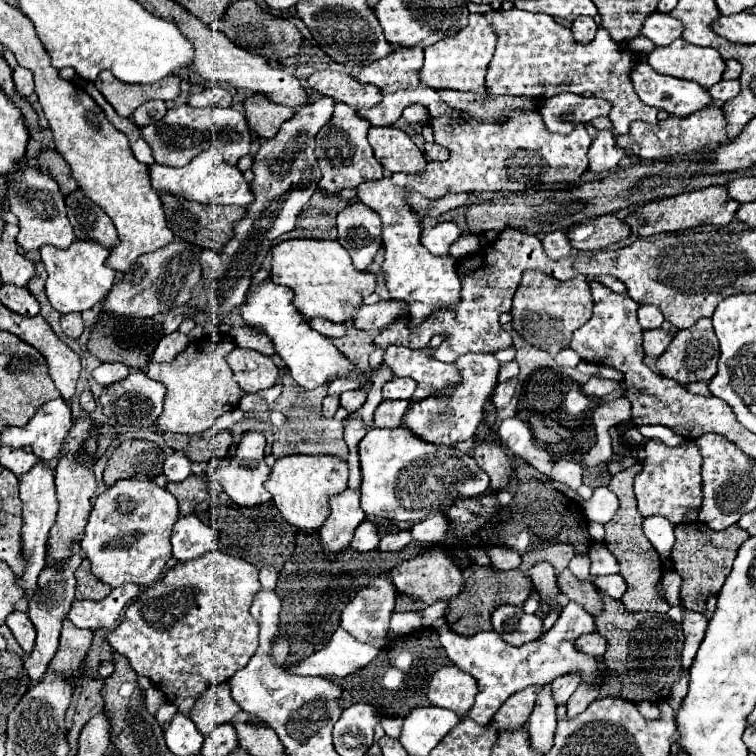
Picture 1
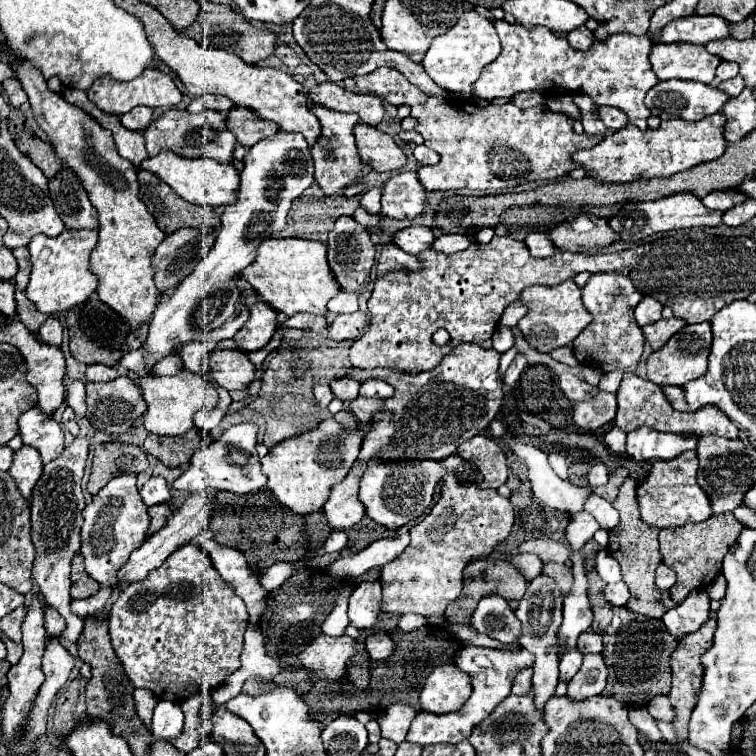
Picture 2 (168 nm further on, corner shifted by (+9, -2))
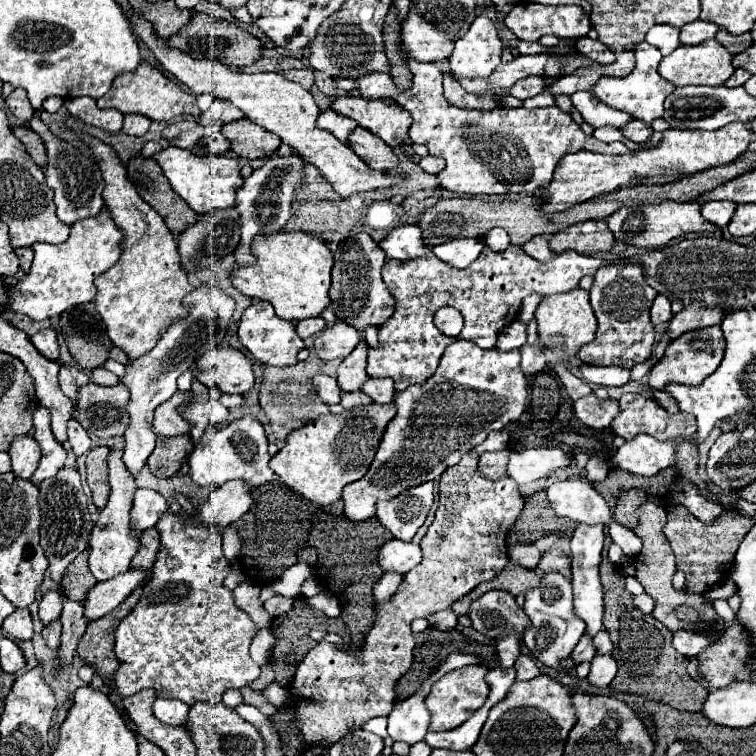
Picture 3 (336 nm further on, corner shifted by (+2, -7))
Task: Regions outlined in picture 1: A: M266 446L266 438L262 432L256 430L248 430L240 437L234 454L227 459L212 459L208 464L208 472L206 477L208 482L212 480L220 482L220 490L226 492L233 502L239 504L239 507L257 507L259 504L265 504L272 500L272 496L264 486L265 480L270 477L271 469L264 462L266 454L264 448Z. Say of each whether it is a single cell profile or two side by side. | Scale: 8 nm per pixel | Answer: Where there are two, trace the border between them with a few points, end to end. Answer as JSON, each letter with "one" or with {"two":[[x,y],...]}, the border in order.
{"A":"one"}

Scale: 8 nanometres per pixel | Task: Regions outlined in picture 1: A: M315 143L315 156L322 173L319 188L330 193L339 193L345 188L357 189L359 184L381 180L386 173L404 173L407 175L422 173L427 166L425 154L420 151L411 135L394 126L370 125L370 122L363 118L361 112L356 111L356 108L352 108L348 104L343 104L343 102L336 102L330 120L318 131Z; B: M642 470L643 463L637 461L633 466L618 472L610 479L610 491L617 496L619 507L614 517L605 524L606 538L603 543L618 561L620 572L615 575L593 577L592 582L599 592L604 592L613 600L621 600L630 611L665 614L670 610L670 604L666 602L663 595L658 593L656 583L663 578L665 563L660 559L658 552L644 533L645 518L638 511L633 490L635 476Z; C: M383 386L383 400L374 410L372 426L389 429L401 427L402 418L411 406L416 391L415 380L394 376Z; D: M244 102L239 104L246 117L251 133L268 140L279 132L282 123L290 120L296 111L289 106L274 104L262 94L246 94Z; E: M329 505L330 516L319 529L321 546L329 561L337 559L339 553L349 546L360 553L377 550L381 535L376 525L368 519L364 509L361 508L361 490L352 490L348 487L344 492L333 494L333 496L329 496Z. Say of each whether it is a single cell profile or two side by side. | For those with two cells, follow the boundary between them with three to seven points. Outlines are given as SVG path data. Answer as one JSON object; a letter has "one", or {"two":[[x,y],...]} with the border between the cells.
{"A":{"two":[[371,125],[367,129],[366,139],[373,156],[386,172]]},"B":{"two":[[619,574],[626,584],[621,599]]},"C":{"two":[[383,399],[405,399],[410,401]]},"D":"one","E":{"two":[[367,518],[354,530],[354,534],[349,542],[350,545]]}}

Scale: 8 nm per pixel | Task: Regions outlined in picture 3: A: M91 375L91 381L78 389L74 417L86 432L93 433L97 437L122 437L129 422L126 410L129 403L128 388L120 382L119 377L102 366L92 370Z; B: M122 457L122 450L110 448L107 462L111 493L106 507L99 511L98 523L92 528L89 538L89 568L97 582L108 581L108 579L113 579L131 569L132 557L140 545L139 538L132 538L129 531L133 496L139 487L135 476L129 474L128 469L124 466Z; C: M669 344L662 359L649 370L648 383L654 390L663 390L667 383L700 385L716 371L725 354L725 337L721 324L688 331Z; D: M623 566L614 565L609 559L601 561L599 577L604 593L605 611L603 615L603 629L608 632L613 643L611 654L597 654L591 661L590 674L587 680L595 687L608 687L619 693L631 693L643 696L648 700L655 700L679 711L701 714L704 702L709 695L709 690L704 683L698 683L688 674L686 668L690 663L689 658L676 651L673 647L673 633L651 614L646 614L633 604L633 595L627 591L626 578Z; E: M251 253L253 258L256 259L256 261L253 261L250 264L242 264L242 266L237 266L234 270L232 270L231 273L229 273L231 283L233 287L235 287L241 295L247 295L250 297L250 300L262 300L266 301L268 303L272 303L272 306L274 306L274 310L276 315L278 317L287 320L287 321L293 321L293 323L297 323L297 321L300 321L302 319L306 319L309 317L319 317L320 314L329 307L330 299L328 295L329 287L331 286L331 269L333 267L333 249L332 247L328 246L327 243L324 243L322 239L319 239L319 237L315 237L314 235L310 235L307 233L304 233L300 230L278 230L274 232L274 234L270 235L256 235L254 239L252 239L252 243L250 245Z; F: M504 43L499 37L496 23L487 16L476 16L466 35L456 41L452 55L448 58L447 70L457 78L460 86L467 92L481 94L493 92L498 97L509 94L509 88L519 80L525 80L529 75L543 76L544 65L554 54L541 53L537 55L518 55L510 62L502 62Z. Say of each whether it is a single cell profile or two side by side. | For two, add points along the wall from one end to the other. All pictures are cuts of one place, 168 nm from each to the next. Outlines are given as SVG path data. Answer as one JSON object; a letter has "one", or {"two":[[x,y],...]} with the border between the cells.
{"A":{"two":[[91,381],[103,385],[119,382]]},"B":"one","C":"one","D":{"two":[[611,653],[611,656],[618,665],[618,670],[609,685]]},"E":"one","F":{"two":[[502,63],[498,64],[486,76],[457,78]]}}

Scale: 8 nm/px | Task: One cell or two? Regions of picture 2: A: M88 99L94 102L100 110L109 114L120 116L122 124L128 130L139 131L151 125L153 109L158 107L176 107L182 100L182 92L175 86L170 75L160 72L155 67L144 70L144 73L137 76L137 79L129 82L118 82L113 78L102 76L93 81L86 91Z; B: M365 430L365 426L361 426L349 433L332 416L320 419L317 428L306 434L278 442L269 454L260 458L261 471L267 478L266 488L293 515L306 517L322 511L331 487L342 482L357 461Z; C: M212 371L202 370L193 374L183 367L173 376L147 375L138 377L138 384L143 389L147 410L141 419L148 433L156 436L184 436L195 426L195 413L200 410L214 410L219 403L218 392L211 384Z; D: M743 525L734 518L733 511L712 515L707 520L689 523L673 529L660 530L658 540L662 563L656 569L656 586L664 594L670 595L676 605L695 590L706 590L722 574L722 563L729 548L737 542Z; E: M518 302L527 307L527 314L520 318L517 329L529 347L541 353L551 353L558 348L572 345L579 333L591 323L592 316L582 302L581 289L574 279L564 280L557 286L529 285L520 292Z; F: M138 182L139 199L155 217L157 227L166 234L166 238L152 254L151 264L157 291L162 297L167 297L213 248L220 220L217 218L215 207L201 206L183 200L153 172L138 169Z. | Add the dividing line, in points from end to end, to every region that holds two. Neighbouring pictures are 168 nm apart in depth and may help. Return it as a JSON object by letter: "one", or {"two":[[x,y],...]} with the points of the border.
{"A":{"two":[[152,109],[149,106],[139,104],[123,113],[120,117]]},"B":"one","C":"one","D":{"two":[[661,563],[667,565],[675,574],[674,583],[668,590],[668,593]]},"E":"one","F":{"two":[[216,231],[203,232],[195,227],[181,227],[173,233],[166,235]]}}

